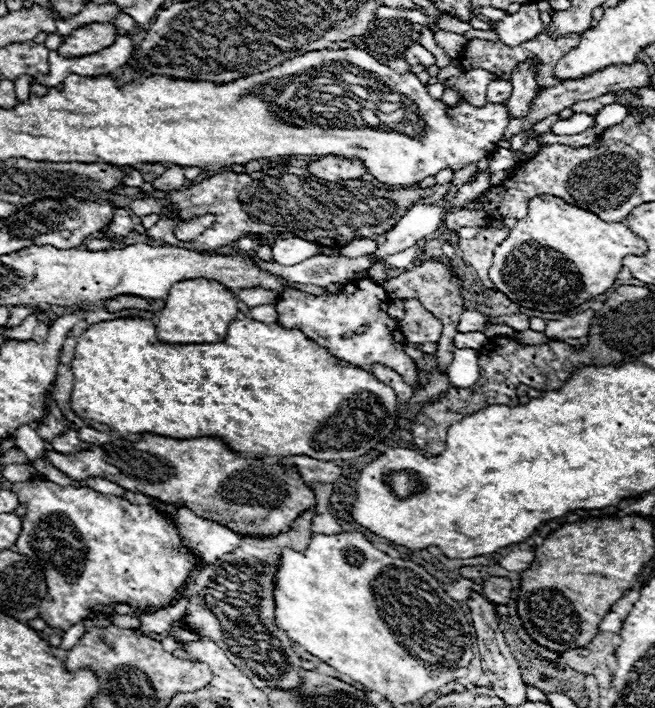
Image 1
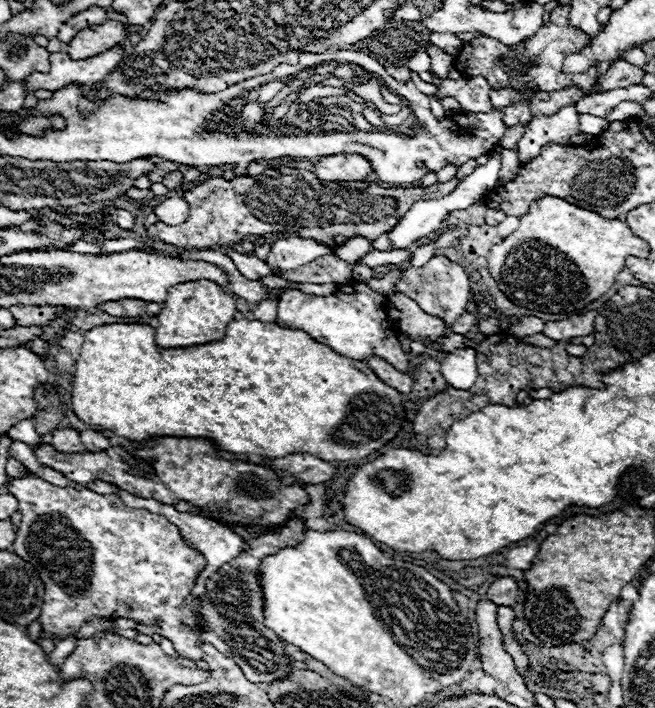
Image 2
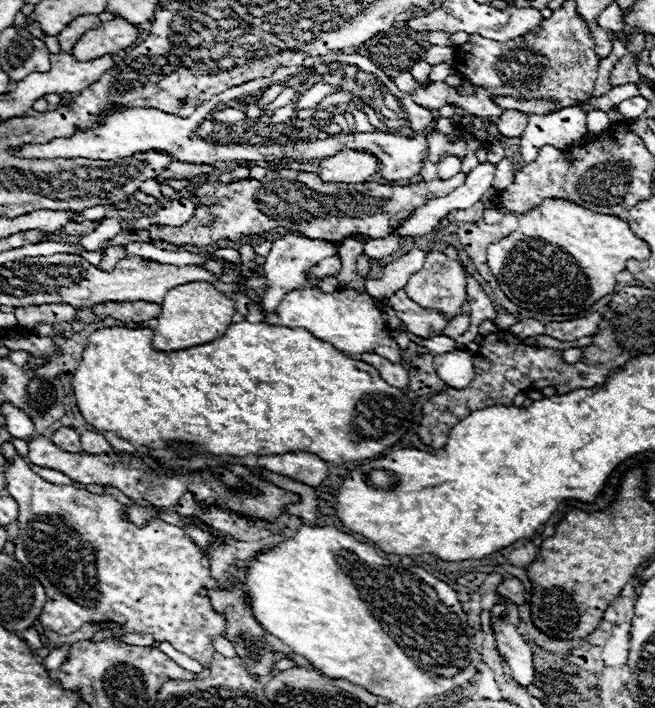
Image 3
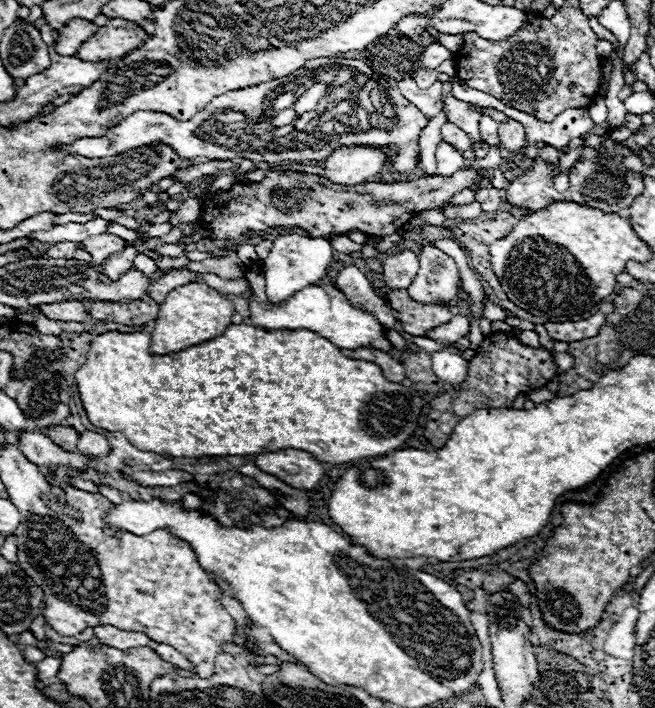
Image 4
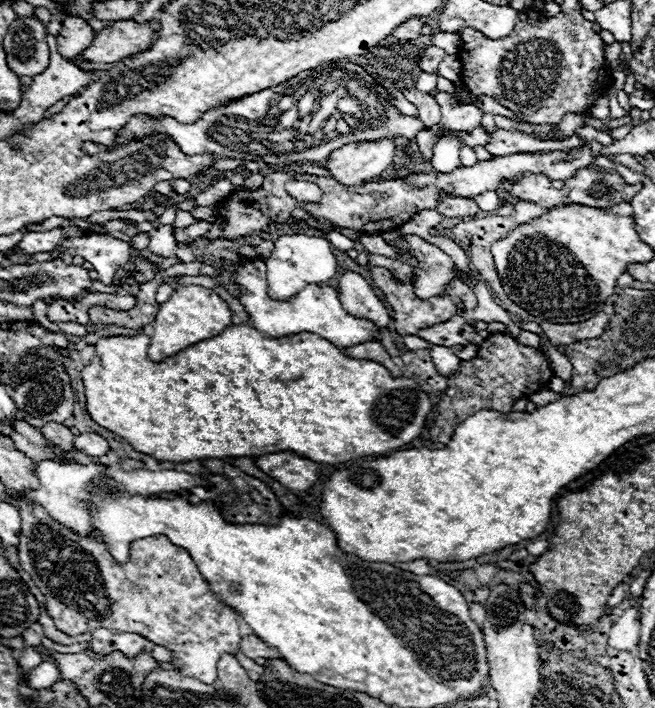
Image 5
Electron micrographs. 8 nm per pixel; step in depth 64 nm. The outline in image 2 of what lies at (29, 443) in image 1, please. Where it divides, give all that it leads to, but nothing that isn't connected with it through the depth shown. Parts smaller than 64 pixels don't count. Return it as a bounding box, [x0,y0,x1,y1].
[8,420,40,450]

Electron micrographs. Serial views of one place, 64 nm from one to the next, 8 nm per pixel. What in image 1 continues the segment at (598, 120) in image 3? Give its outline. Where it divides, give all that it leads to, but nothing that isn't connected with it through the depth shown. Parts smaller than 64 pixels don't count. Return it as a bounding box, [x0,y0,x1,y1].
[550,114,592,134]

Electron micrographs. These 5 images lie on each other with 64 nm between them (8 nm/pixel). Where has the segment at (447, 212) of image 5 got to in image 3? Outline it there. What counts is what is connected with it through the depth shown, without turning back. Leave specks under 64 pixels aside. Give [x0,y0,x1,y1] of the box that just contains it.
[448,202,484,222]

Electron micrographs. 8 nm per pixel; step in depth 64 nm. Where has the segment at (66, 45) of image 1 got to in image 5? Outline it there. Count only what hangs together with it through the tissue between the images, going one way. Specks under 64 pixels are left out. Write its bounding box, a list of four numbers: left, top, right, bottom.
[82,20,152,62]

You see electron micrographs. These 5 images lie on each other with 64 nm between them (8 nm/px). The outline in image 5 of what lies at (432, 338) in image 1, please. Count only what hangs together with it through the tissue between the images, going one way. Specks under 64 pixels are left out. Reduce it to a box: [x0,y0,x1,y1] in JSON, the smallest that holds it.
[370,266,456,336]

